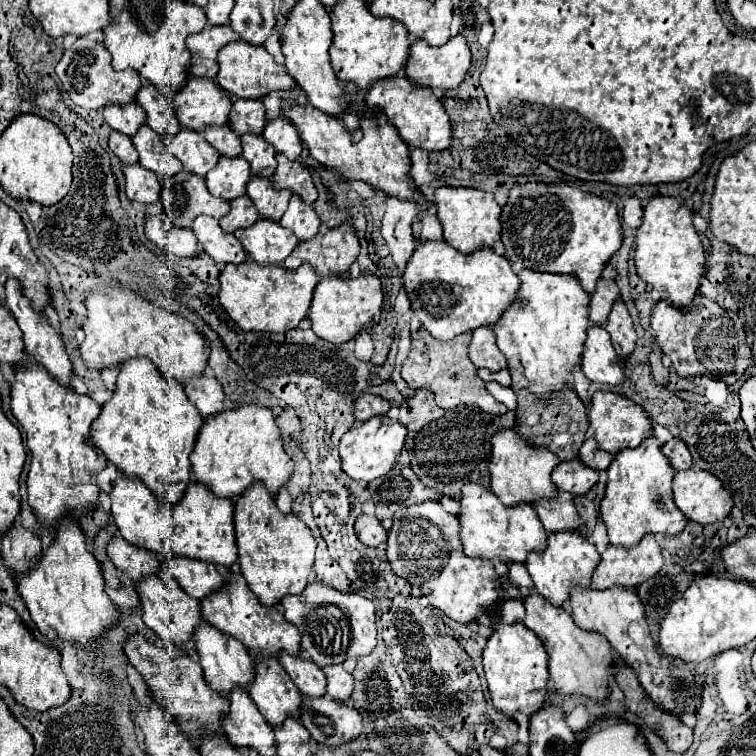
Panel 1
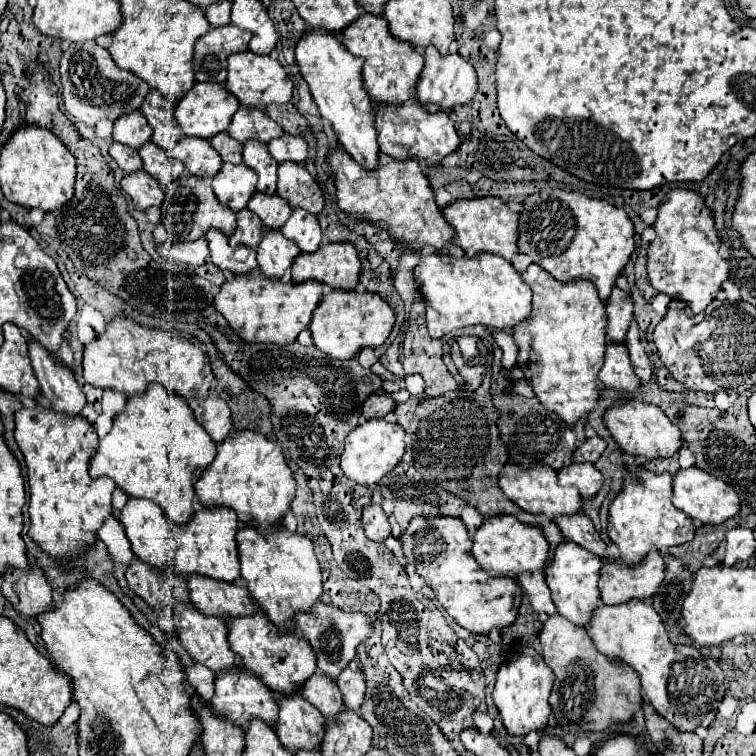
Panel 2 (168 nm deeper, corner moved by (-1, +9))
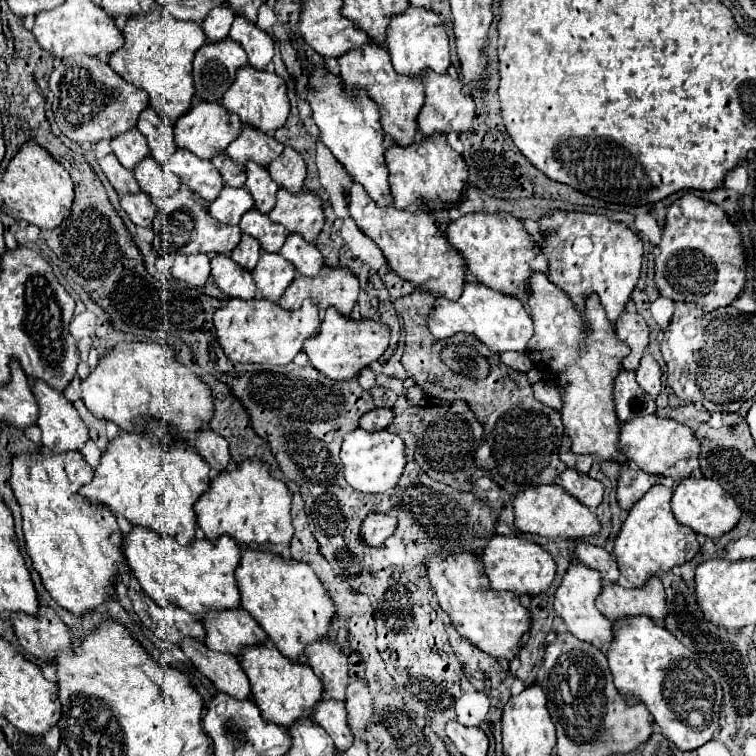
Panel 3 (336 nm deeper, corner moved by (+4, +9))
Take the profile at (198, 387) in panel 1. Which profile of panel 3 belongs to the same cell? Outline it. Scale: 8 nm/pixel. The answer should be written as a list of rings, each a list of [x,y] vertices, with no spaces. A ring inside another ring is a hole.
[[[201,430],[195,436],[195,448],[201,454],[201,458],[211,466],[213,476],[217,476],[219,472],[225,472],[231,456],[229,456],[229,448],[227,448],[227,440],[223,440],[219,434],[215,434],[213,430]]]

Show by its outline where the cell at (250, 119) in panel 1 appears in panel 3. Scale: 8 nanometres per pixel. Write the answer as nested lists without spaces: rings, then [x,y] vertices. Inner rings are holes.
[[[243,126],[241,134],[237,140],[233,140],[227,148],[227,156],[235,160],[235,164],[247,164],[247,162],[257,162],[263,168],[271,164],[271,160],[279,158],[283,154],[283,144],[279,144],[273,136],[259,132],[257,128]]]

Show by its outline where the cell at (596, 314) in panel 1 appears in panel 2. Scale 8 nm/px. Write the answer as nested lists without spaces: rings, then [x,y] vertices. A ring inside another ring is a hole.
[[[618,286],[612,288],[612,296],[604,302],[606,304],[606,336],[610,342],[624,342],[624,334],[632,322],[632,298]]]

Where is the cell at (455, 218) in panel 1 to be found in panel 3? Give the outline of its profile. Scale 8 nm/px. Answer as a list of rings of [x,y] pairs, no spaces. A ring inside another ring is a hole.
[[[505,212],[465,214],[449,224],[447,242],[457,252],[463,254],[463,258],[467,260],[467,268],[475,274],[475,278],[481,284],[513,298],[519,298],[521,292],[527,292],[529,276],[535,274],[529,262],[537,256],[537,248],[535,248],[533,238],[523,228],[521,220],[517,220],[515,216],[505,214]]]

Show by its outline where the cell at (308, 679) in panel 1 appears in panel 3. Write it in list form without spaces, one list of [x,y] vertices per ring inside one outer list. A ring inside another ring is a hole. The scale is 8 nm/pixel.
[[[321,700],[319,706],[313,710],[313,720],[325,728],[325,732],[333,738],[335,748],[339,752],[345,752],[351,746],[353,734],[347,724],[347,710],[343,702],[337,700]]]

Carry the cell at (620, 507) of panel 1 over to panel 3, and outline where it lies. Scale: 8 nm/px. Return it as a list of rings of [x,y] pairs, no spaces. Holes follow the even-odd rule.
[[[653,486],[643,500],[639,500],[627,514],[619,536],[615,538],[615,556],[619,564],[619,572],[633,588],[641,588],[649,576],[657,572],[667,572],[675,566],[689,562],[699,552],[697,534],[681,526],[671,510],[671,496],[673,490],[665,486]]]

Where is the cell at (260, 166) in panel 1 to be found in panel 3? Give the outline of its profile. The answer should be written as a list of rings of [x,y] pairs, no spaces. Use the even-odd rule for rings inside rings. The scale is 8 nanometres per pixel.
[[[247,162],[247,184],[245,186],[255,198],[255,208],[263,214],[269,214],[271,208],[275,206],[275,194],[279,190],[279,186],[271,180],[269,172],[255,162]]]

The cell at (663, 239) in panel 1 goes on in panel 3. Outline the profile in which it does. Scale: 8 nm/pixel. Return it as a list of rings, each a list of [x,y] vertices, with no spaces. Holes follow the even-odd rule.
[[[685,194],[673,202],[667,212],[659,250],[661,254],[655,260],[655,282],[665,298],[693,302],[699,304],[703,312],[713,312],[729,306],[745,288],[747,260],[741,234],[723,208],[703,198]]]

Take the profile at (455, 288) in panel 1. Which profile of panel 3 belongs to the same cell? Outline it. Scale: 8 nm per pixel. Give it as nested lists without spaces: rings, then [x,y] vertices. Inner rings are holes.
[[[467,282],[463,296],[457,302],[445,298],[435,300],[435,312],[431,312],[429,316],[429,330],[435,338],[449,338],[459,332],[473,334],[477,340],[487,344],[489,350],[495,354],[503,354],[509,350],[525,352],[527,342],[533,336],[533,320],[527,314],[521,300],[505,296],[483,284]]]

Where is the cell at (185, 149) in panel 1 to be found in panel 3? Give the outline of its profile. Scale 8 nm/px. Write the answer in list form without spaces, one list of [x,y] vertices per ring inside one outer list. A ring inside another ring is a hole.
[[[177,150],[169,160],[167,170],[179,176],[179,180],[205,202],[213,202],[219,196],[219,190],[225,186],[223,178],[209,160],[201,160],[189,150]]]

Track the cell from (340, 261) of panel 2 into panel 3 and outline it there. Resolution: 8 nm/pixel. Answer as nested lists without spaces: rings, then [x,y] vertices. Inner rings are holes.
[[[323,266],[319,276],[297,276],[279,304],[287,310],[301,308],[305,298],[311,298],[317,308],[335,308],[343,316],[351,316],[351,310],[359,296],[359,280],[349,268]]]

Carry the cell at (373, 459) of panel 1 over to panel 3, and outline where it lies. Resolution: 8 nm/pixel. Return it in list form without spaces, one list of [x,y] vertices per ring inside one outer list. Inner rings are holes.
[[[361,428],[345,436],[343,446],[341,446],[341,460],[343,460],[345,480],[363,494],[383,494],[395,488],[407,464],[405,444],[397,434],[391,434],[389,430],[363,432]]]

